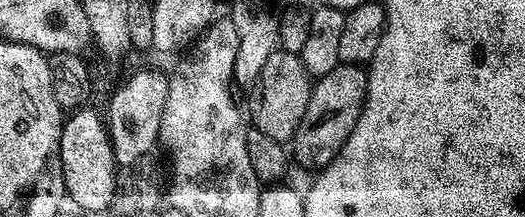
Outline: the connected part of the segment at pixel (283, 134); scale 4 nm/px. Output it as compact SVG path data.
M285 50L274 52L269 56L268 62L264 62L264 70L260 70L258 83L251 91L255 92L250 96L249 123L277 142L289 145L300 126L300 118L304 118L304 110L308 110L311 87L312 77L308 74L299 53Z

